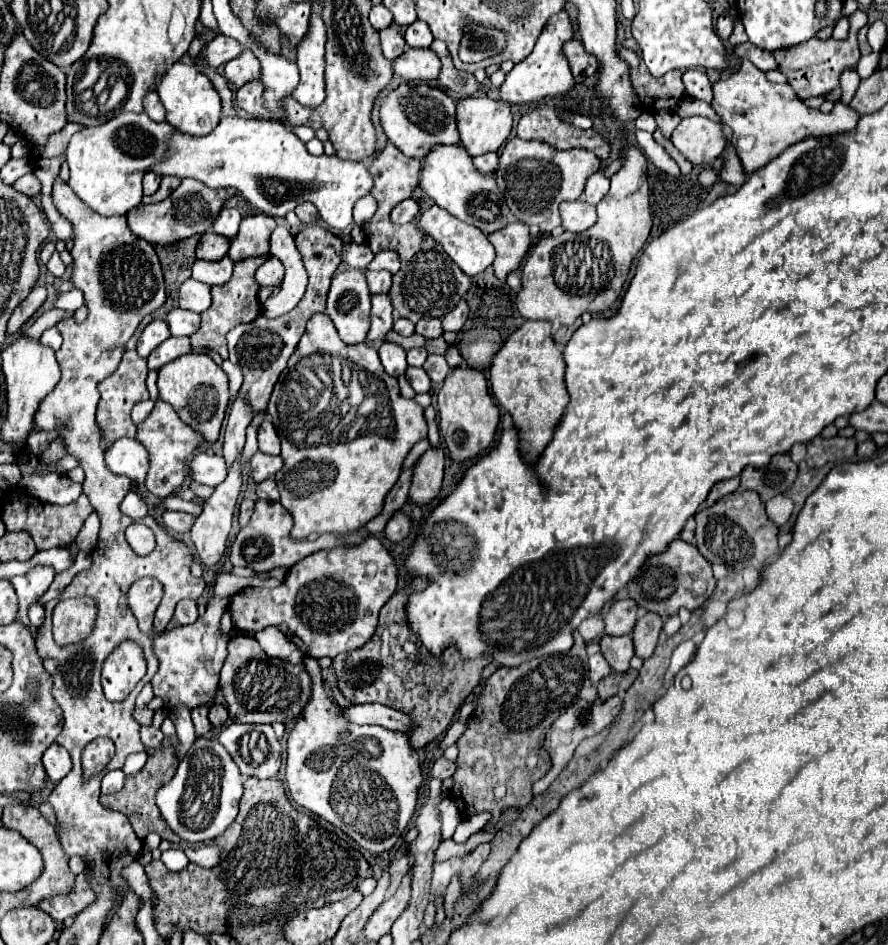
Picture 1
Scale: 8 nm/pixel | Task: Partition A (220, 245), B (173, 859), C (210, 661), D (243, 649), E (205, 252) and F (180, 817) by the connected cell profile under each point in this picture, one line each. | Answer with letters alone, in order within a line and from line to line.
A E
B
C
D
F

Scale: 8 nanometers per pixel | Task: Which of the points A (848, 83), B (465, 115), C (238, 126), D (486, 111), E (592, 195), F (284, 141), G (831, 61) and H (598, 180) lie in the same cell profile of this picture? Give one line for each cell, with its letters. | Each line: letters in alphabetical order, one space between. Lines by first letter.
A
B D
C F
E H
G

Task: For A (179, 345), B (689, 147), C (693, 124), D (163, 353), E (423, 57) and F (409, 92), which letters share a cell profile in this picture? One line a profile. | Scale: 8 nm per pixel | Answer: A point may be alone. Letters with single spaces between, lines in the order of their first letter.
A D
B C
E
F

